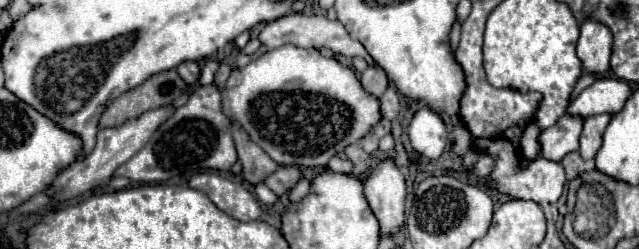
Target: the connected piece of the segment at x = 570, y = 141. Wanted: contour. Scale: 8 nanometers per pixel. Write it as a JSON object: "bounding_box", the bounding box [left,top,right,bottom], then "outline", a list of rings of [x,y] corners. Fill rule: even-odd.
{"bounding_box":[541,114,583,162],"outline":[[[569,114],[561,116],[557,124],[541,132],[541,156],[559,162],[565,154],[579,150],[579,136],[583,132],[583,118],[575,116],[573,122]]]}

